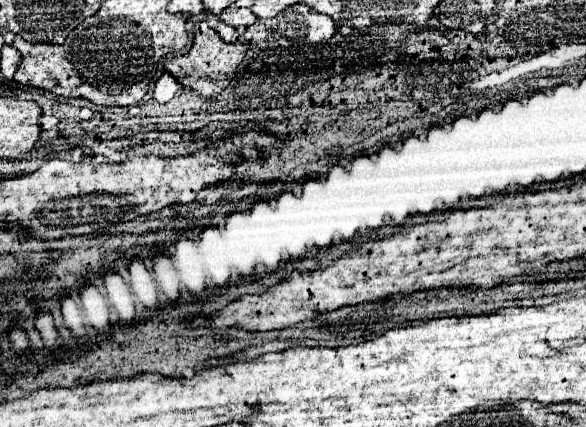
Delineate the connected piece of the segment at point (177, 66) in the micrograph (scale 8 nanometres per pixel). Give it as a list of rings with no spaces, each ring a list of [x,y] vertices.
[[[199,21],[195,27],[193,27],[193,45],[191,49],[181,55],[181,57],[171,57],[171,59],[165,59],[165,69],[175,75],[175,79],[183,85],[183,87],[189,87],[193,91],[197,91],[199,95],[203,97],[211,97],[219,91],[223,91],[233,75],[235,75],[235,69],[237,65],[243,61],[245,57],[245,51],[247,51],[247,45],[243,43],[225,43],[215,29],[211,29],[207,25],[207,21]]]

